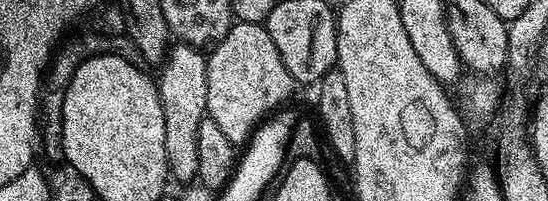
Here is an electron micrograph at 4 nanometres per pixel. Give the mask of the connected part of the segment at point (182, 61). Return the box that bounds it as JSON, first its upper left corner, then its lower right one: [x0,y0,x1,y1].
[157,42,208,183]

